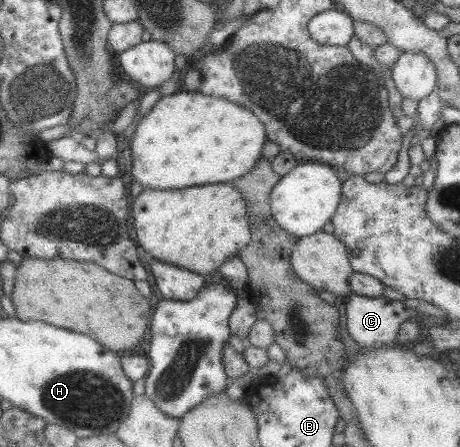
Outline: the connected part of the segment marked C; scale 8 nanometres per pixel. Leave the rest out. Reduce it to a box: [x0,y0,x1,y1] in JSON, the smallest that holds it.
[346,294,413,349]

